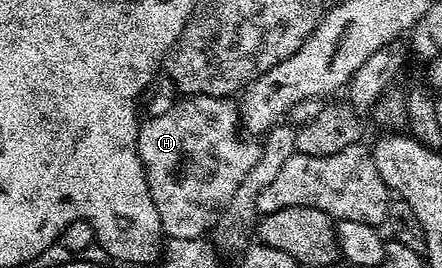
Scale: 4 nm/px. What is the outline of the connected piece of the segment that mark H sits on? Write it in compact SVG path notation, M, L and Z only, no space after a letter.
M190 95L167 107L161 115L141 122L136 151L144 166L150 197L158 209L160 230L168 239L207 236L226 205L230 205L230 197L234 197L246 173L250 173L258 161L261 144L242 134L240 109L232 102L231 98L219 95Z

